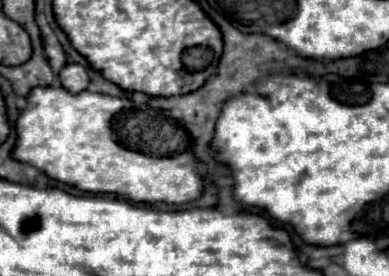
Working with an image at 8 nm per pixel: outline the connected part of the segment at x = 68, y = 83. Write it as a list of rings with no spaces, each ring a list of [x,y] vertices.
[[[67,64],[59,72],[59,80],[61,80],[61,86],[65,90],[69,90],[71,94],[79,94],[79,92],[83,92],[89,86],[87,70],[81,64]]]

